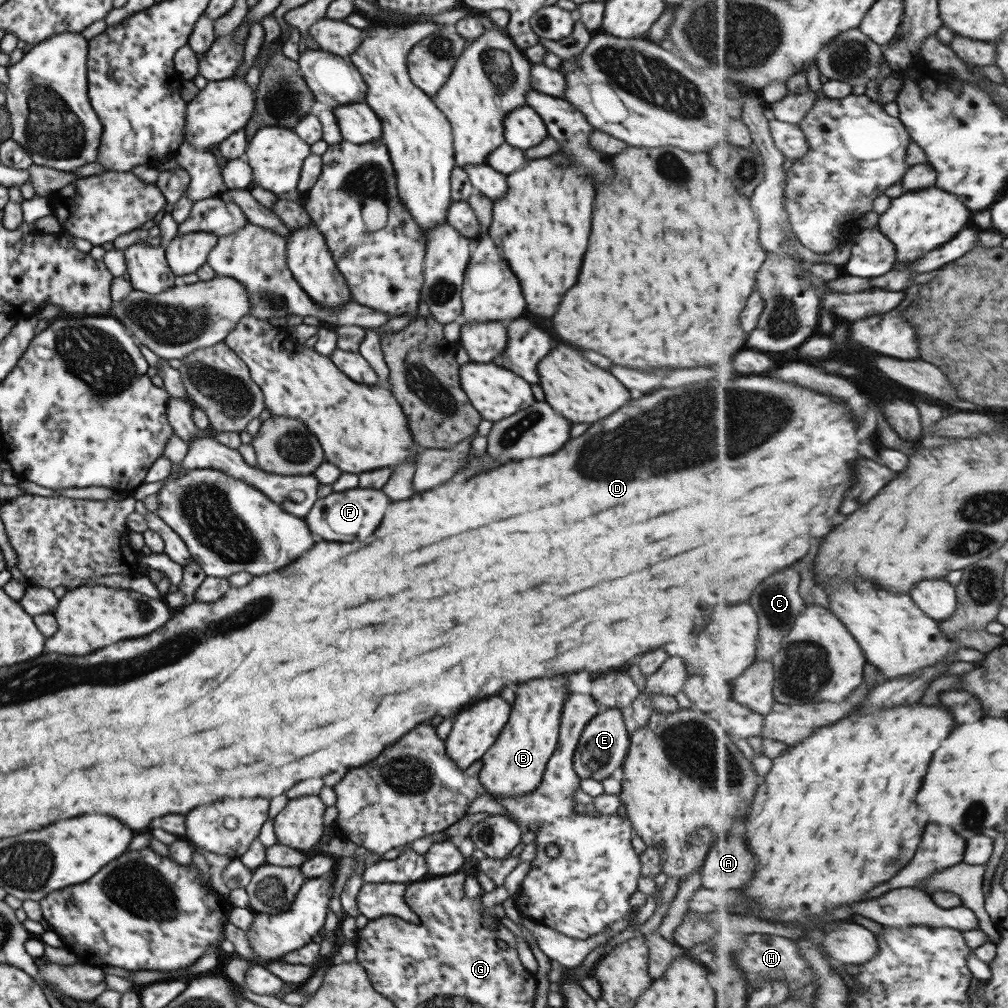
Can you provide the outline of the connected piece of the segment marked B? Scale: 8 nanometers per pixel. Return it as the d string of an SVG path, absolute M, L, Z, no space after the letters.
M566 678L524 682L516 690L510 717L494 744L481 758L480 785L491 797L524 797L541 786L547 762L556 750L561 711L564 701L572 694L564 688Z

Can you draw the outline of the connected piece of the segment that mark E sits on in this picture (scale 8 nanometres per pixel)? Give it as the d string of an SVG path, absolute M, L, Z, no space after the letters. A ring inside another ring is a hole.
M605 708L589 720L584 728L573 756L573 767L580 779L604 780L622 767L625 762L630 740L619 708Z

